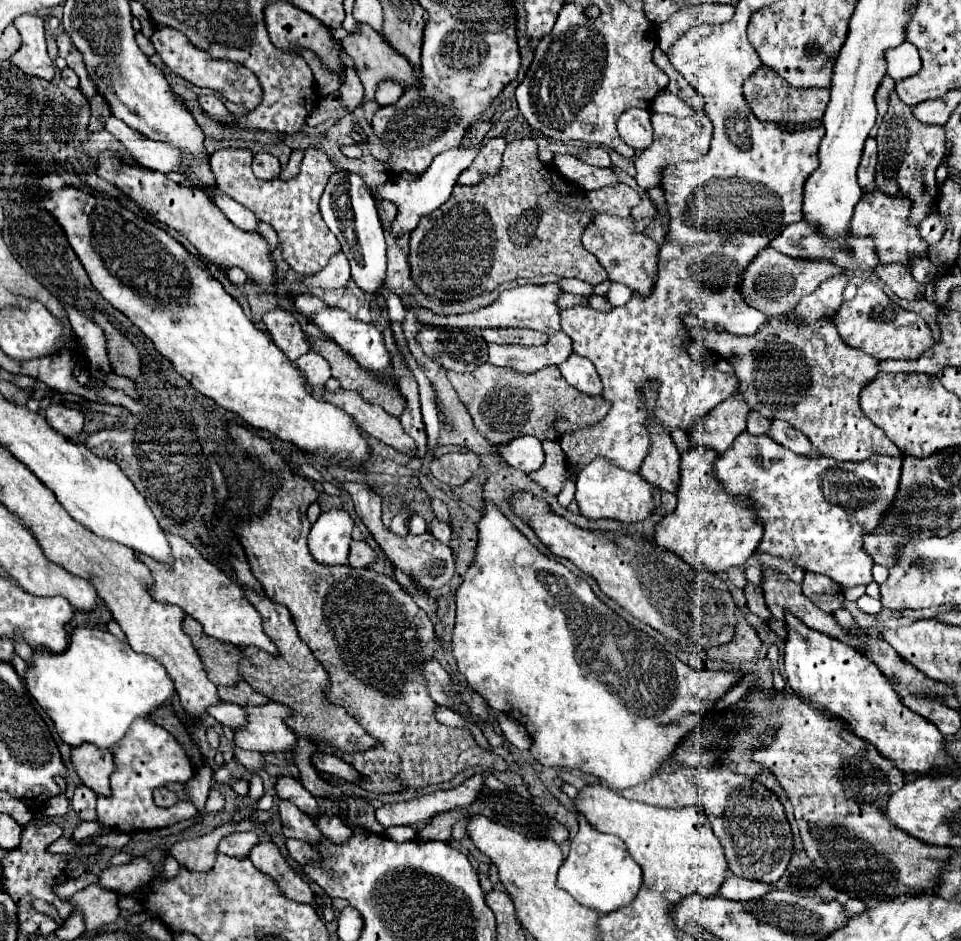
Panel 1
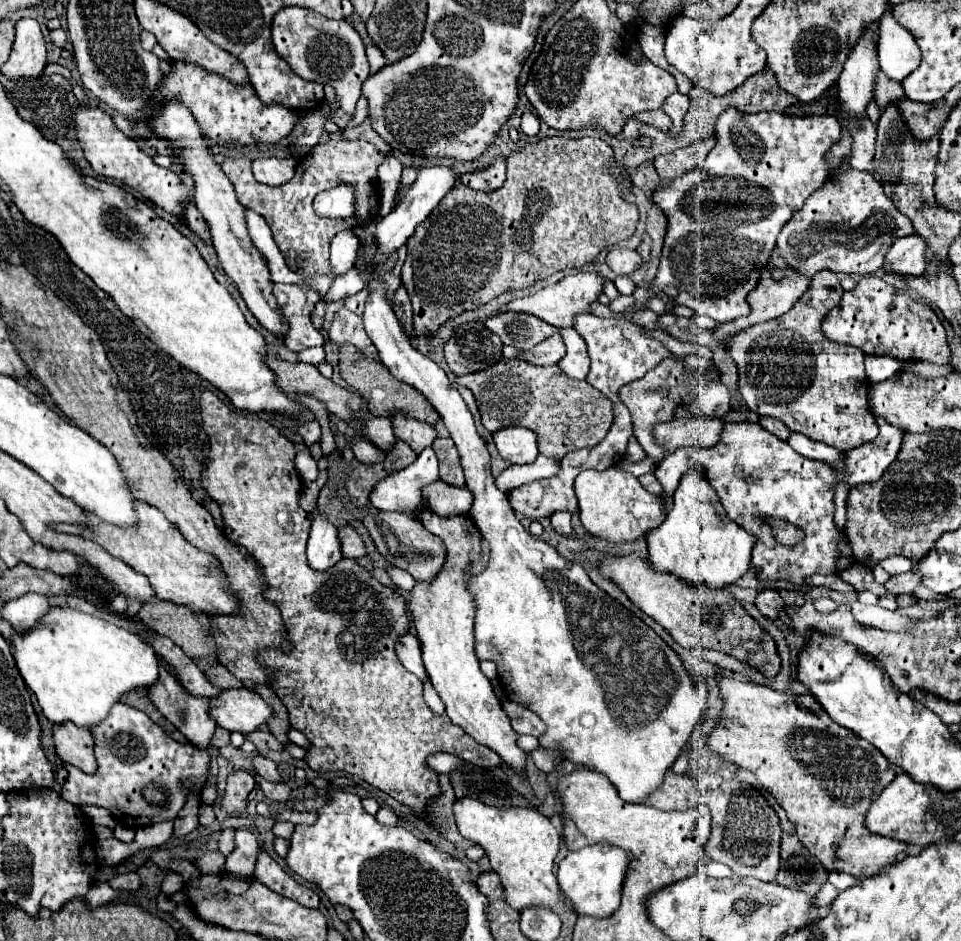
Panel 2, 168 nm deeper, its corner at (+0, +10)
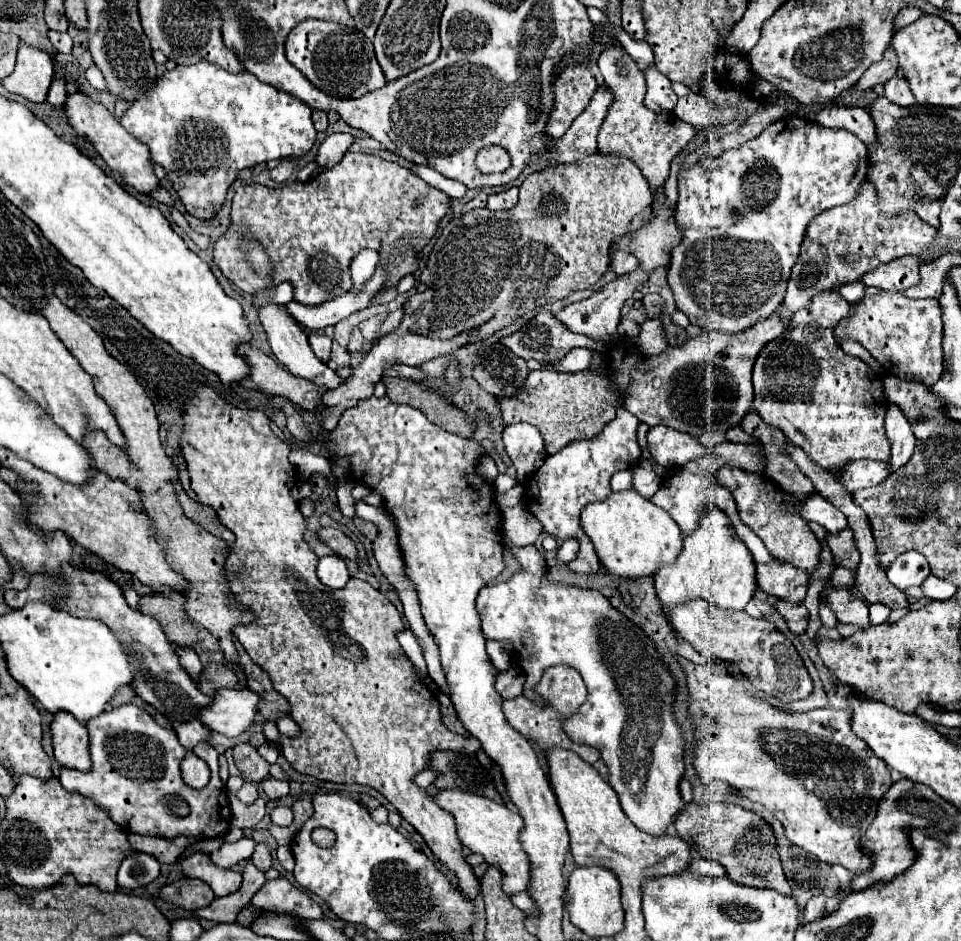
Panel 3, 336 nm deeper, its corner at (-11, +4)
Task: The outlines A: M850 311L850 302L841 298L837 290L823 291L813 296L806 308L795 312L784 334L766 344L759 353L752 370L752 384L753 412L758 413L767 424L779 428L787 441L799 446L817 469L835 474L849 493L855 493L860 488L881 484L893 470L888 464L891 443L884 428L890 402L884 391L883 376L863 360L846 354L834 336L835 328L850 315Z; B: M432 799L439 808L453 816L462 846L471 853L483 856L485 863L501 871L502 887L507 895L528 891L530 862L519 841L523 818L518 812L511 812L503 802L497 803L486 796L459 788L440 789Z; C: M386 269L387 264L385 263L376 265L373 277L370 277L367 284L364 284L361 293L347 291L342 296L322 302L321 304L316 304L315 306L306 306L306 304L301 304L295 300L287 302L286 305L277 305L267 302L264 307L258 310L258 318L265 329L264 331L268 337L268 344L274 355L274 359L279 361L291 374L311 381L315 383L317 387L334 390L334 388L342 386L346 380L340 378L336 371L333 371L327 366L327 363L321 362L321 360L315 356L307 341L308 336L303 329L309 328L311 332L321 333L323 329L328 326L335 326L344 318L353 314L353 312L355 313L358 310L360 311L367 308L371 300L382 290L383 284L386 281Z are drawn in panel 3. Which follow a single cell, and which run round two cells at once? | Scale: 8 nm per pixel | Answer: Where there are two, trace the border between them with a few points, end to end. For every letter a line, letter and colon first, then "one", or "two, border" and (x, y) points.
A: two, border (887, 461), (865, 458), (857, 459), (848, 462), (834, 473)
B: one
C: two, border (284, 305), (286, 313), (302, 329)

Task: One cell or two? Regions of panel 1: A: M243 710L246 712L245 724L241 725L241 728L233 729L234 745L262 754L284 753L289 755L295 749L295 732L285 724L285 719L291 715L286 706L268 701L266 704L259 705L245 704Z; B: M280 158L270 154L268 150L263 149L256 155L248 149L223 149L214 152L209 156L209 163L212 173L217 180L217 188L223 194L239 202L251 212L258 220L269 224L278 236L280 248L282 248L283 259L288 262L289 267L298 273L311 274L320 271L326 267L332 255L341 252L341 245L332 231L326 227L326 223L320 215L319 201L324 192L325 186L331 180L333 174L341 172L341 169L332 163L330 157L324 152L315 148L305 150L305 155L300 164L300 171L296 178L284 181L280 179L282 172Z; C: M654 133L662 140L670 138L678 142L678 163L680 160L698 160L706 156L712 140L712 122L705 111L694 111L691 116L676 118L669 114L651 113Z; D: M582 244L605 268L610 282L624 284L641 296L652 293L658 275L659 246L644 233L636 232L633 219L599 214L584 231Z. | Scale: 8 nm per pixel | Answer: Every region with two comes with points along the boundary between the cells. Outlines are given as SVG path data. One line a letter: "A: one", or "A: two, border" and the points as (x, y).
A: one
B: two, border (254, 154), (252, 156), (251, 168), (257, 178), (266, 180), (279, 178)
C: one
D: one

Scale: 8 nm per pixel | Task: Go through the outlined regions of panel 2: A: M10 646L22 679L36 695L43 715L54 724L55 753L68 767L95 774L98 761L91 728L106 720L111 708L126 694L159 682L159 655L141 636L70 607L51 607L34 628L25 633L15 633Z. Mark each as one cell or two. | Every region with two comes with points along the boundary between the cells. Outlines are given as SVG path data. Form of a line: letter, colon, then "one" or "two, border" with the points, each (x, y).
A: two, border (54, 725), (70, 721), (90, 729)

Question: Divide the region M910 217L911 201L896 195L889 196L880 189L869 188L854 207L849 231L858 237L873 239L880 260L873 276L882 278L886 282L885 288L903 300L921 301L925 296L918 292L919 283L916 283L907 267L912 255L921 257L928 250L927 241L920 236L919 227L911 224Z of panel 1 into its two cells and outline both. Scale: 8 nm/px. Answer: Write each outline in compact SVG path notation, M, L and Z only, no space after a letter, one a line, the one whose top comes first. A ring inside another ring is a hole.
M869 188L854 207L849 231L858 237L873 239L881 264L899 263L908 267L912 255L921 257L928 250L927 241L920 236L919 227L911 224L910 217L911 201Z
M890 263L876 266L873 276L882 278L886 282L885 288L892 291L895 296L907 301L921 301L925 299L918 292L919 283L916 283L914 277L909 272L909 268L904 264Z

